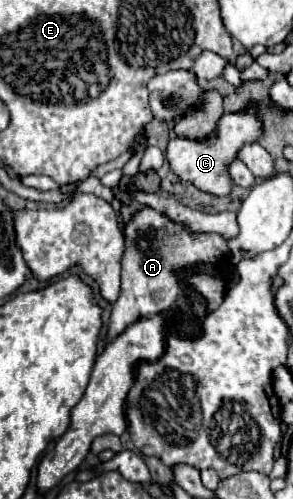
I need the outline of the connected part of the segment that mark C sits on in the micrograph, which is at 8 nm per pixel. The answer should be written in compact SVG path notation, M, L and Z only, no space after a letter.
M255 109L233 115L223 115L217 123L217 129L211 139L205 141L189 141L175 137L169 141L167 147L167 159L175 175L179 175L183 181L193 183L197 189L211 193L211 195L227 195L231 191L231 177L229 177L229 163L237 157L237 151L243 143L257 141L257 135L261 135L261 123L255 115Z

